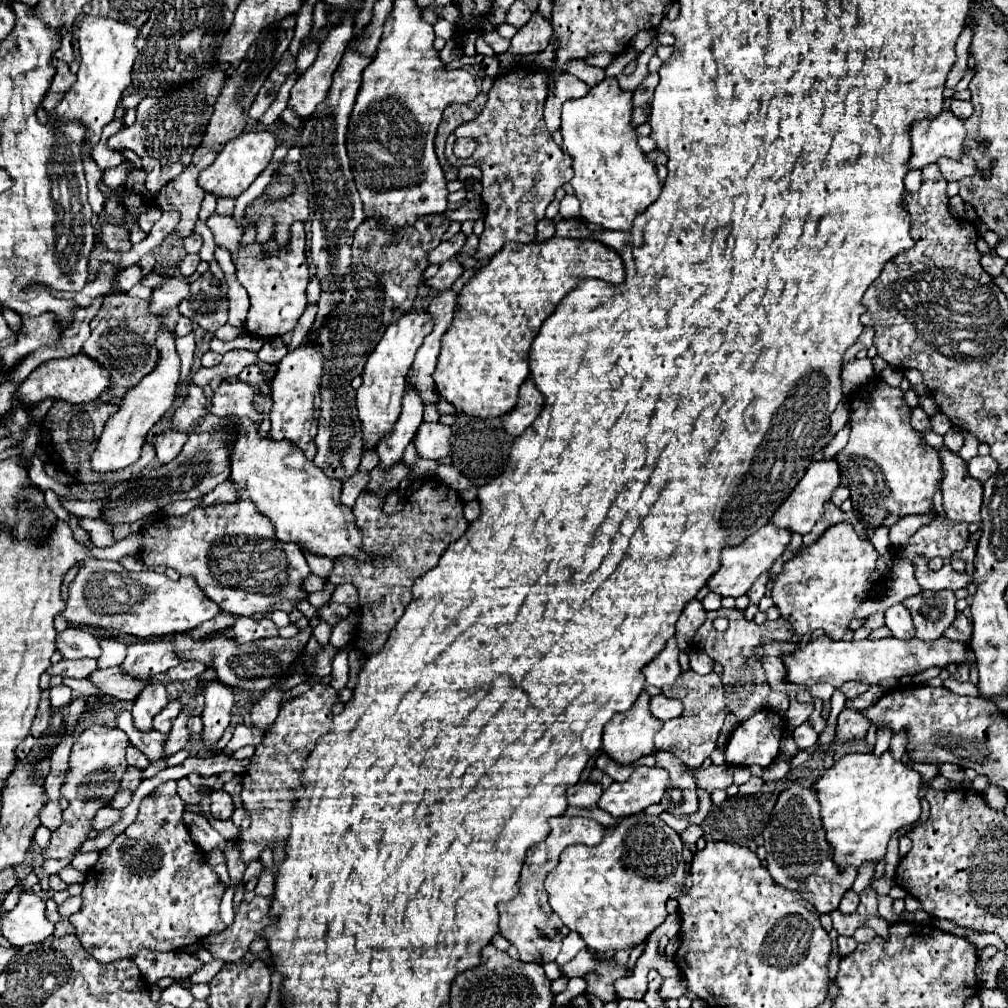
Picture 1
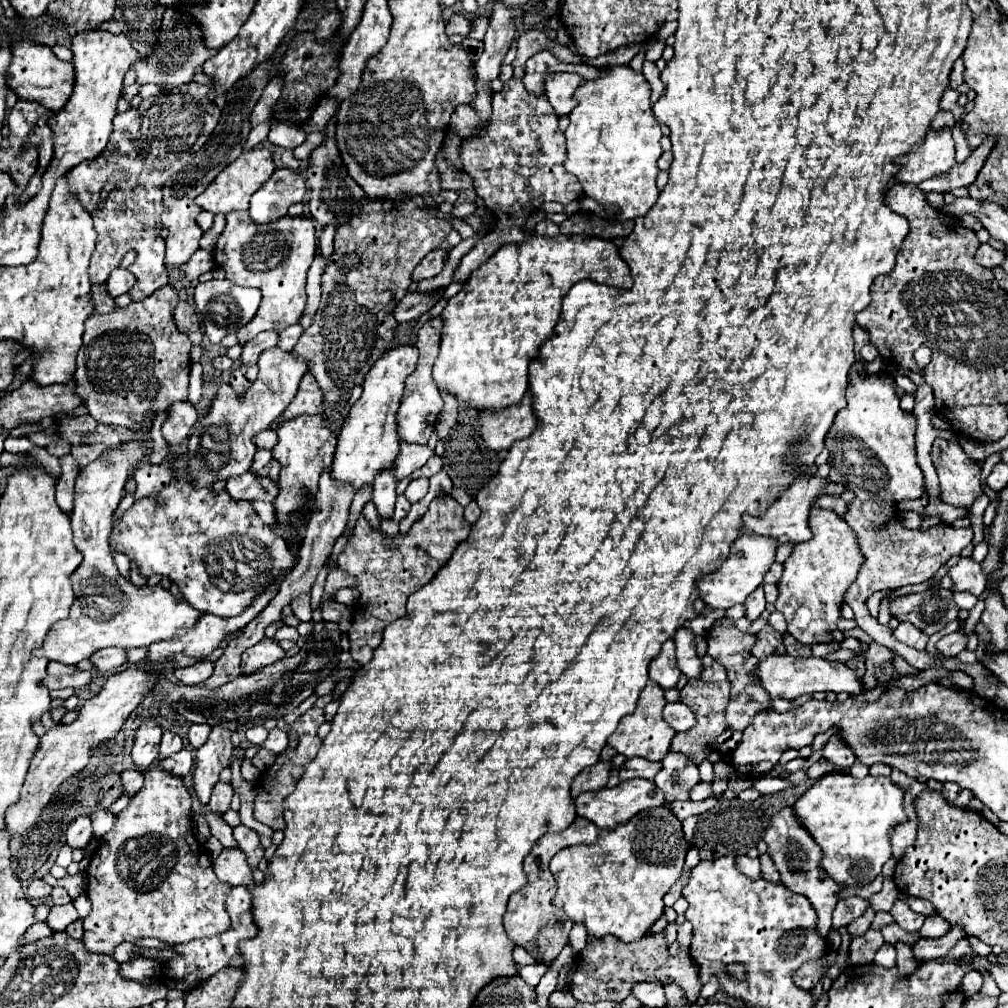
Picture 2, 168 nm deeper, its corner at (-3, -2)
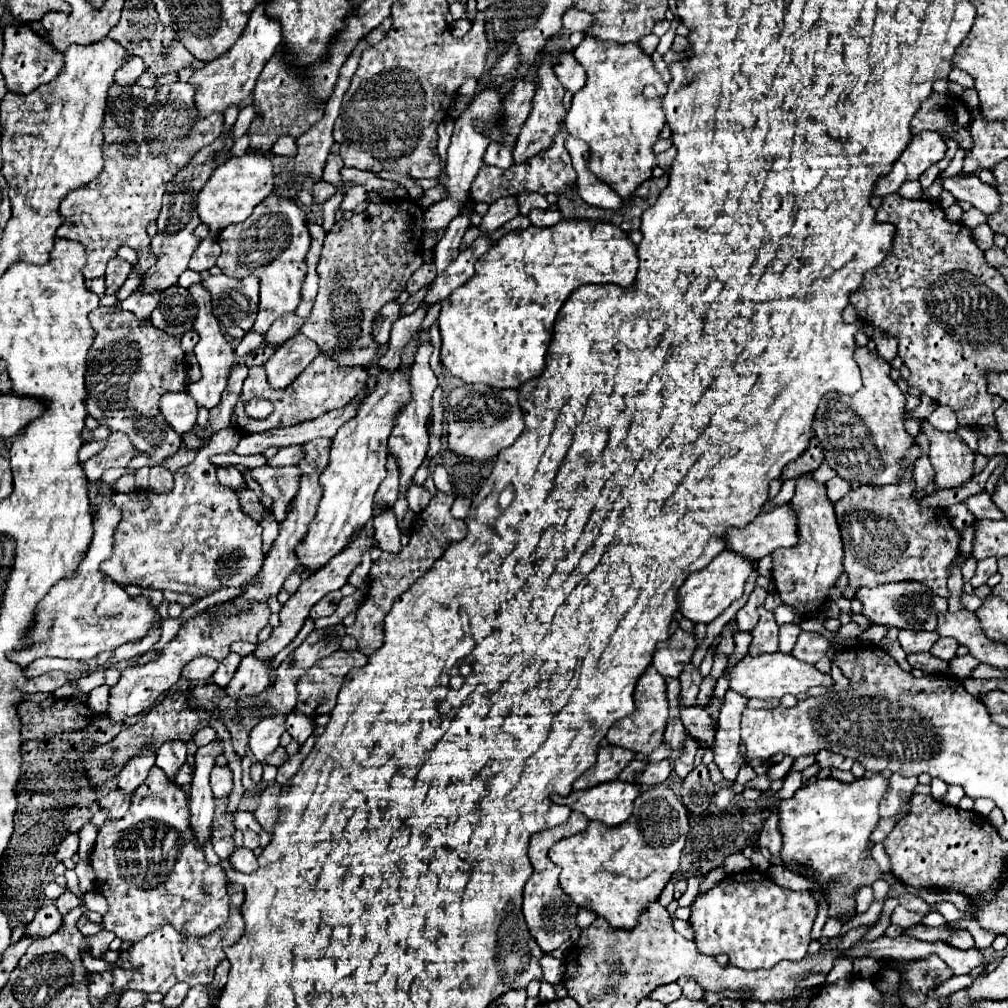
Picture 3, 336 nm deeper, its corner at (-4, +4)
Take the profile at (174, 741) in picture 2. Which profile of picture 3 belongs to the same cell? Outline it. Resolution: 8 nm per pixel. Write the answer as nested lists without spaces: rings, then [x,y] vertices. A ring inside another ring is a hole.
[[[169,741],[157,749],[155,765],[161,767],[169,775],[169,779],[173,779],[173,775],[185,763],[185,759],[187,759],[187,745],[183,741]]]

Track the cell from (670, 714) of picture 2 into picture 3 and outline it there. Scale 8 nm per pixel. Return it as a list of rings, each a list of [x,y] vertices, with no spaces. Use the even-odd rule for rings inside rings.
[[[681,705],[679,707],[679,717],[687,729],[687,733],[701,745],[701,747],[709,747],[713,743],[713,727],[715,727],[715,721],[707,715],[707,711],[699,705],[695,707],[687,707],[687,705]]]

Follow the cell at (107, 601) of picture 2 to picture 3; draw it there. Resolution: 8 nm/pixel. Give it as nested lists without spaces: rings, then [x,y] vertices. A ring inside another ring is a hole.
[[[89,481],[87,491],[89,505],[95,509],[93,541],[87,557],[83,559],[83,567],[79,567],[79,575],[75,575],[75,579],[55,583],[55,587],[51,587],[51,591],[41,599],[37,623],[29,635],[29,645],[11,655],[11,661],[19,663],[21,667],[27,667],[39,657],[65,657],[79,661],[91,659],[101,651],[111,651],[123,643],[143,639],[161,623],[159,609],[153,607],[151,599],[143,595],[129,597],[119,583],[99,571],[99,565],[111,557],[113,531],[121,521],[121,509],[113,505],[113,489],[105,481]]]

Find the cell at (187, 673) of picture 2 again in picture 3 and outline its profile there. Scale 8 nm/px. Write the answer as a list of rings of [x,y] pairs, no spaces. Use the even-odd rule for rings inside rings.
[[[197,657],[193,661],[189,661],[183,671],[181,671],[181,677],[183,679],[189,679],[189,681],[207,681],[213,673],[215,673],[215,667],[219,663],[215,659],[209,659],[209,657]]]

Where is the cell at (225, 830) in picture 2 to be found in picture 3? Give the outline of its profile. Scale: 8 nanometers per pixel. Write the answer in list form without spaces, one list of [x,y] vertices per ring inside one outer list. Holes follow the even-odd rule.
[[[235,849],[229,857],[229,861],[237,867],[237,871],[243,871],[243,873],[253,873],[257,871],[257,857],[251,849]]]

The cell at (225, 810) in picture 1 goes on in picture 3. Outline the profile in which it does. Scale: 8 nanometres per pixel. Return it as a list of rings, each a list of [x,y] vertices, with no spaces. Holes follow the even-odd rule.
[[[215,767],[215,771],[211,771],[211,789],[219,799],[229,797],[229,793],[233,791],[233,775],[229,767]]]

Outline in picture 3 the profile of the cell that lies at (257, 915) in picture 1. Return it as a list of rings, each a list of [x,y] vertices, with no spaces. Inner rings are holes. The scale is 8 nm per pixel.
[[[229,883],[229,897],[231,897],[231,913],[229,921],[211,935],[205,937],[181,937],[179,931],[173,927],[161,927],[155,933],[143,937],[141,941],[133,943],[129,949],[121,951],[121,961],[103,973],[91,973],[91,985],[89,985],[89,999],[91,1003],[101,1003],[107,995],[117,993],[119,989],[137,989],[143,993],[155,993],[159,991],[165,995],[175,983],[185,981],[189,987],[195,985],[207,985],[213,981],[215,967],[225,959],[225,947],[235,945],[243,937],[245,921],[241,915],[241,905],[245,897],[245,889],[241,885]]]

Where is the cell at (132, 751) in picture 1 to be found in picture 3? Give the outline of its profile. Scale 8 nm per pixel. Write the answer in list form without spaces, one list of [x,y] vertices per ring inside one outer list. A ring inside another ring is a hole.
[[[115,787],[111,791],[105,791],[105,795],[101,797],[99,803],[101,803],[101,807],[107,807],[111,811],[109,819],[119,819],[119,817],[123,817],[129,811],[131,795],[123,793],[119,787]]]

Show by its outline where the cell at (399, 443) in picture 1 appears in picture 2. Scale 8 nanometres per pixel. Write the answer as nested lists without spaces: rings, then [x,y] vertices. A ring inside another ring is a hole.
[[[386,469],[376,477],[372,503],[376,505],[380,519],[392,519],[394,503],[396,503],[396,483],[394,483],[392,469]]]

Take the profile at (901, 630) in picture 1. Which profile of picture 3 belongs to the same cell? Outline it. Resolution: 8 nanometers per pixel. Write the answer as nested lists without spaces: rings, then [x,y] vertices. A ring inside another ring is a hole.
[[[899,631],[899,643],[905,653],[929,651],[935,639],[939,639],[937,631]]]

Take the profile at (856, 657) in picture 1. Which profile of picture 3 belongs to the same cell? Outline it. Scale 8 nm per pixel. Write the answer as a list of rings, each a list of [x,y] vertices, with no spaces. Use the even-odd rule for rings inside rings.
[[[765,653],[759,657],[745,655],[731,671],[729,671],[729,687],[745,697],[757,697],[757,699],[781,699],[783,695],[801,695],[807,693],[811,687],[833,687],[833,679],[827,673],[821,673],[815,665],[799,661],[791,653]]]

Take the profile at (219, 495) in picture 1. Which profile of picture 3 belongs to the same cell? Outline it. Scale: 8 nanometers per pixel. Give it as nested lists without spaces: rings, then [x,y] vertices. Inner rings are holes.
[[[255,467],[243,471],[245,475],[253,477],[265,495],[273,499],[273,511],[277,513],[277,519],[285,515],[287,503],[291,501],[291,495],[297,491],[297,481],[299,481],[299,469],[297,467]]]

